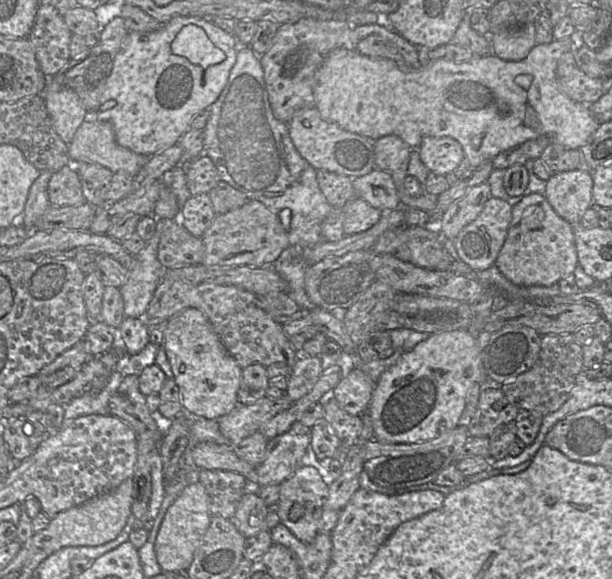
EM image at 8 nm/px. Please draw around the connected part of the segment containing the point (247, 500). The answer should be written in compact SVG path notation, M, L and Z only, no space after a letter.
M247 491L237 505L234 524L245 538L249 538L260 531L267 530L267 512L268 506L258 492Z

